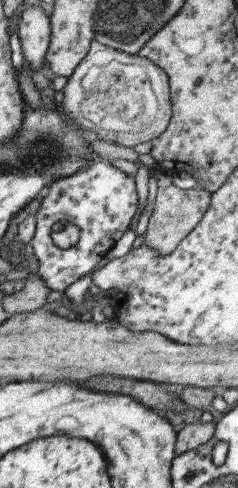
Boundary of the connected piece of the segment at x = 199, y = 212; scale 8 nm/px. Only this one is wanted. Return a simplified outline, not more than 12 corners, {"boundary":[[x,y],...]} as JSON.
{"boundary":[[155,167],[143,243],[165,255],[206,212],[207,190],[179,189]]}

